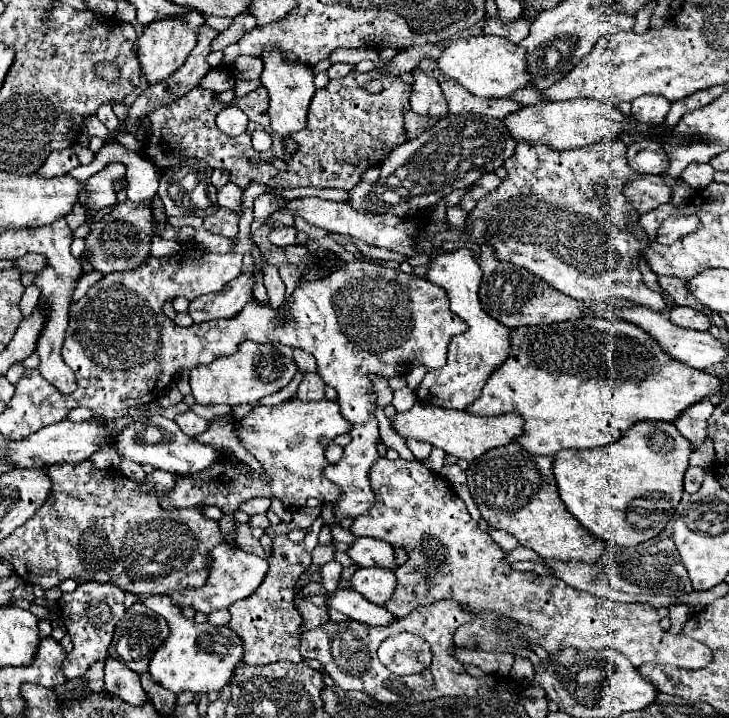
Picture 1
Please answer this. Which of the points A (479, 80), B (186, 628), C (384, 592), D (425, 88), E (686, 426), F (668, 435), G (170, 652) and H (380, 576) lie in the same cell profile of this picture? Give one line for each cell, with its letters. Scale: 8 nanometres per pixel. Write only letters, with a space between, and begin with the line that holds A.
A
B G
C H
D
E
F

